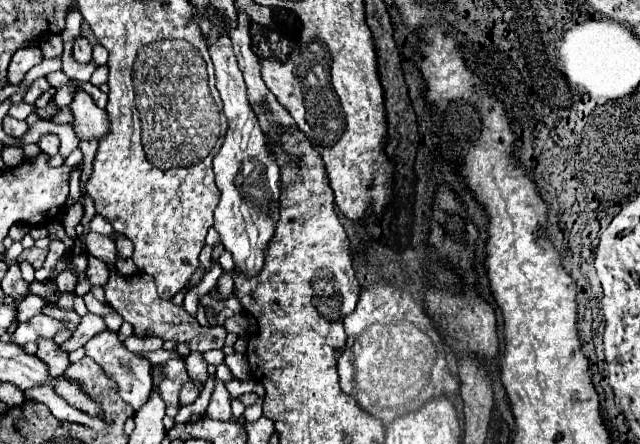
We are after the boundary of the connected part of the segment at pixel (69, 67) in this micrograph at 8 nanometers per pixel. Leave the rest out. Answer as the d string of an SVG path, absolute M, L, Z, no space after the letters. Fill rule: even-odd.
M69 50L63 52L61 62L63 62L63 64L61 64L61 72L63 72L63 74L67 74L69 78L75 78L75 80L83 80L83 82L87 82L87 80L91 78L93 70L97 68L95 62L91 62L89 66L83 66L83 64L73 62L73 52L69 52Z

